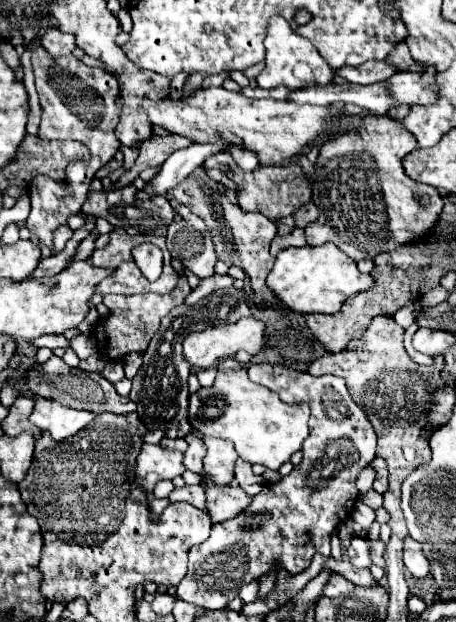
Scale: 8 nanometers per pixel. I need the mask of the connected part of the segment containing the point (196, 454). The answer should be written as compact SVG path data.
M187 435L185 437L185 441L189 443L189 449L185 451L185 467L187 469L191 469L191 471L195 471L195 473L201 473L201 461L203 461L203 457L205 457L205 453L207 453L207 447L205 447L205 443L197 437L197 435Z

